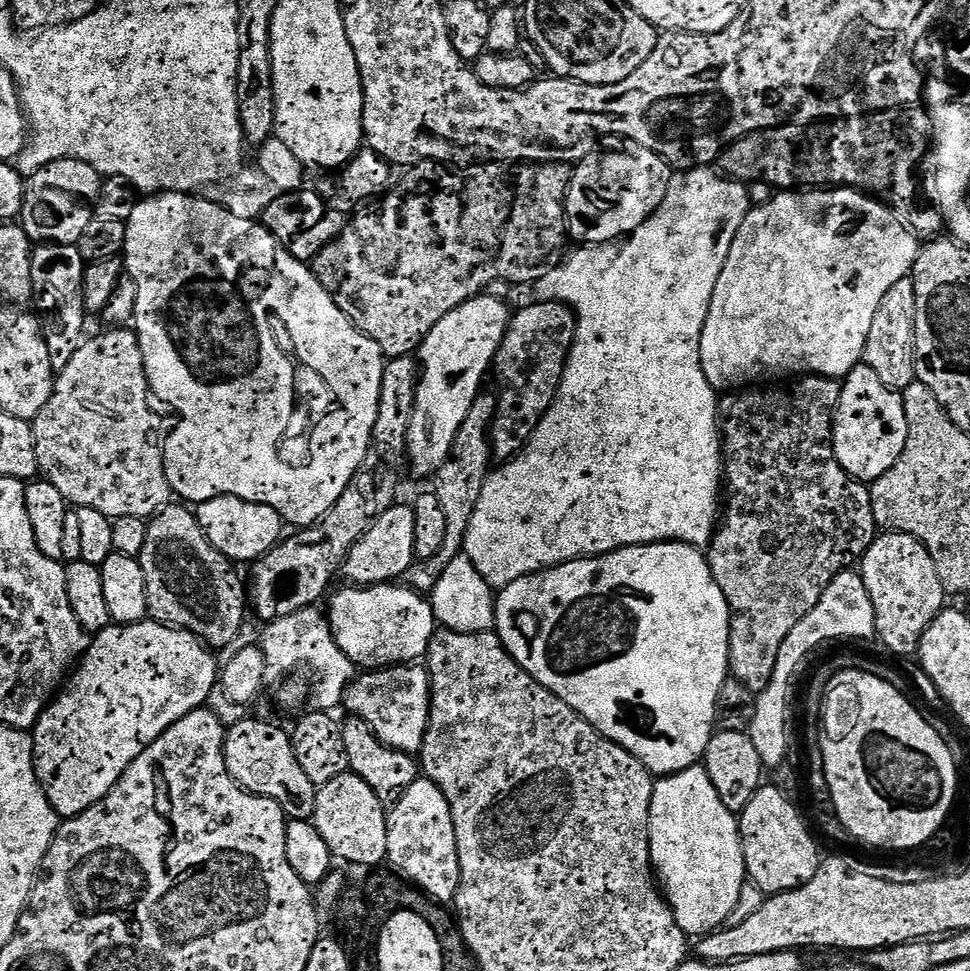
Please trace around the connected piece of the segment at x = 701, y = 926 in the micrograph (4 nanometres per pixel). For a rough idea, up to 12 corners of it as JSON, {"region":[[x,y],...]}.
{"region":[[702,766],[653,783],[655,879],[685,936],[746,885],[740,826]]}

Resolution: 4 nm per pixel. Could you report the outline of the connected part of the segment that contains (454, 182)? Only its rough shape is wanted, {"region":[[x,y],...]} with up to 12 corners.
{"region":[[419,161],[312,273],[411,356],[566,255],[573,165]]}

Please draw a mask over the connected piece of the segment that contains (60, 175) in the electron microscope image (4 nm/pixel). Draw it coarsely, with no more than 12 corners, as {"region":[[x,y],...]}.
{"region":[[50,160],[26,180],[18,220],[29,240],[75,244],[102,177]]}

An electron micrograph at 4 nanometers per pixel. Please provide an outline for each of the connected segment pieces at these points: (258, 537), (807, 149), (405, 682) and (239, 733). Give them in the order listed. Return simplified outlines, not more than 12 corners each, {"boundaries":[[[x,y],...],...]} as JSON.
{"boundaries":[[[233,496],[195,505],[227,560],[255,562],[282,539],[273,508]],[[920,106],[746,134],[718,168],[773,190],[857,188],[927,242]],[[423,663],[364,670],[343,707],[419,753],[432,705]],[[264,720],[224,733],[226,770],[274,798],[288,820],[312,820],[318,785],[291,735]]]}

